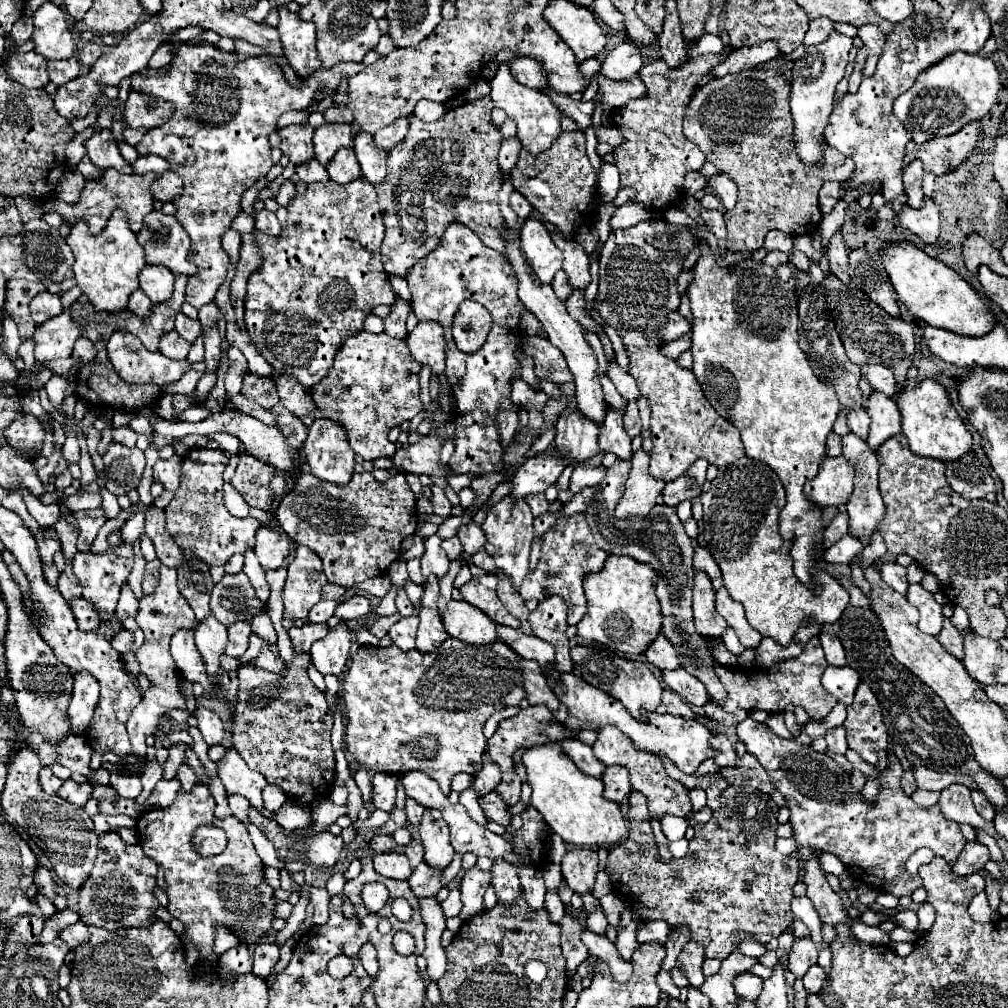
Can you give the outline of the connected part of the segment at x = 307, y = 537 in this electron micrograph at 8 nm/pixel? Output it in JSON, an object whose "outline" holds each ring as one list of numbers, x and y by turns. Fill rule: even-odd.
{"outline":[[304,472,276,510,276,518,284,532,296,544,310,548,322,558,328,582,346,588,354,588,368,578,384,574,388,566,400,558,402,540,416,530,414,514,416,496,408,486,406,476,396,474,386,482,378,482,370,472,354,472,352,480,342,488]]}

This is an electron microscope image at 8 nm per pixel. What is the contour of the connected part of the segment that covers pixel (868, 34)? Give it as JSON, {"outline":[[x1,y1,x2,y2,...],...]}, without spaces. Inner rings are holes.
{"outline":[[876,24,860,26,858,36,862,38,864,46,868,48,868,60,866,60,866,66,864,66,864,76,872,76,876,72,876,62,878,62,878,58,882,54,886,36,882,34,882,30]]}

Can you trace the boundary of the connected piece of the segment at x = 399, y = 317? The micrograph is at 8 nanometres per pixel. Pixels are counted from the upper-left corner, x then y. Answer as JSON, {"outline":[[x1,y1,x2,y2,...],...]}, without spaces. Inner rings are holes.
{"outline":[[398,300,392,304,390,314,384,318,384,332,394,338,406,338,406,316,410,312,410,304,406,300]]}

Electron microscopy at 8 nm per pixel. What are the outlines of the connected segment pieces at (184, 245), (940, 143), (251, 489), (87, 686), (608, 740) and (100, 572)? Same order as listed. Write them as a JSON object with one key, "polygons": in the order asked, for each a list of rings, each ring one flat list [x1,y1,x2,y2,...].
{"polygons":[[[160,210,150,212,138,232,138,242,144,246,148,264,162,264,170,268,174,276,194,276,198,272,198,268,186,260,190,238,174,216,166,216]],[[970,122,956,134,932,138,932,140,926,140,924,144,910,142,910,144,906,144,904,166,910,164,912,160,922,160,924,170,934,172,936,176,952,172,962,162,966,162,968,154,976,146,980,134,982,134,980,122]],[[242,446,240,448,240,462,238,462,238,468,232,476,232,484,250,506,274,512,276,510,274,496,276,494,270,488,270,482,276,476,276,472,278,472,276,466,256,460]],[[78,672,78,676,74,676,72,702,68,706,72,732,76,736,86,734,86,728,90,726,90,720,94,716,94,708,98,704,98,696,100,696,98,680,94,680,88,672]],[[606,726,598,730,598,740,592,746,594,756,604,764,620,764,630,770,630,784,634,790,642,792,648,798,648,810,650,816,662,816,662,814,674,814,674,816,686,816,692,810,692,802,688,798,686,786,682,786,678,780,670,778,662,766,662,760,650,752,642,752,640,748,634,748,630,744,630,738,624,732,618,732,614,726]],[[122,544,120,548,108,548,100,556,94,556,92,552,78,552,76,554,76,558,72,562,72,570,74,570,76,578,80,580,82,598,94,604,94,610,98,612,98,616,102,620,108,620,114,616,120,586,128,580,132,564,134,564,134,554,132,554,132,548,128,544]]]}

